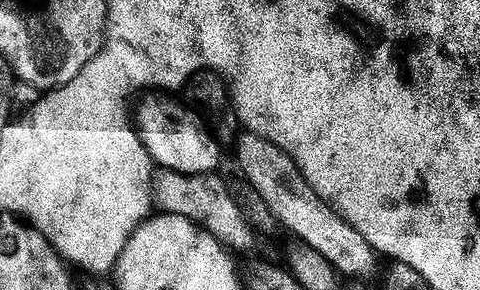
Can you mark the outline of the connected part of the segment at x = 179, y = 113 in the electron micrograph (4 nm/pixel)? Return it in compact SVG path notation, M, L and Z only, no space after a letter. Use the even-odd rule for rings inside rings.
M147 91L138 98L138 101L140 100L139 106L136 109L134 106L133 109L133 124L136 135L141 139L145 151L149 151L152 162L160 170L172 169L178 173L214 174L218 170L215 168L219 165L219 148L221 148L214 132L190 105L179 99L174 101L171 97L174 96L163 91Z

